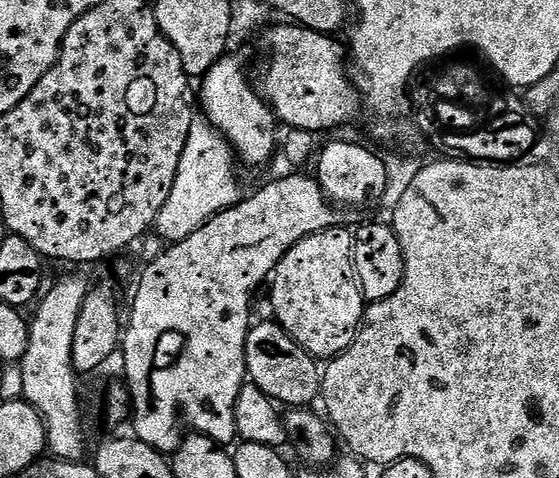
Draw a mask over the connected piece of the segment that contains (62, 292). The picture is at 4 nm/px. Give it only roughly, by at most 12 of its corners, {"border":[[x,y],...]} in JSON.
{"border":[[64,276],[35,305],[18,364],[47,451],[80,462],[88,440],[71,351],[90,284]]}

